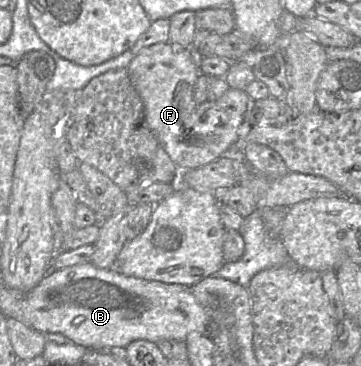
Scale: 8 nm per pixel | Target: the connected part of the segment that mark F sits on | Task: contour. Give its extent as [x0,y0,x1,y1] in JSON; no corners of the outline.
[127,43,241,169]

